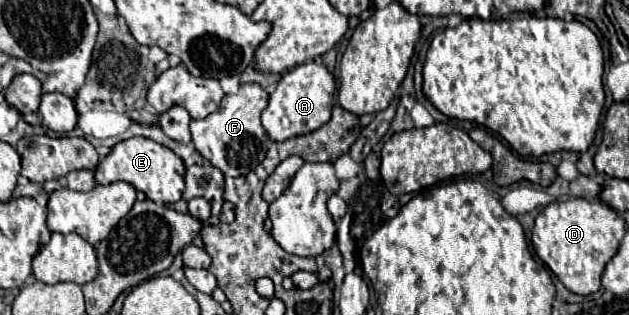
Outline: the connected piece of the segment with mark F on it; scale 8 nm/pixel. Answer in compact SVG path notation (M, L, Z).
M242 84L238 88L236 94L226 94L220 102L220 108L212 114L208 114L202 120L192 120L190 122L190 134L192 134L192 142L196 146L196 150L202 154L202 158L206 158L212 166L220 168L224 176L246 176L250 170L254 170L266 156L266 148L268 148L268 138L266 132L262 128L260 122L260 114L262 110L268 106L268 94L258 86L258 84Z

